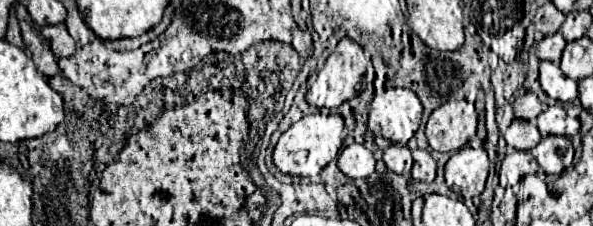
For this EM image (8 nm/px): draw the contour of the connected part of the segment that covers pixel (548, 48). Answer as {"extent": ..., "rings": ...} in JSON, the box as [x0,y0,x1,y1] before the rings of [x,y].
{"extent":[535,31,567,65],"rings":[[[557,31],[555,35],[547,35],[547,37],[543,37],[543,39],[537,43],[535,55],[537,55],[541,61],[547,59],[547,61],[553,61],[553,63],[559,65],[565,45],[567,45],[567,41],[565,41],[563,35]]]}

